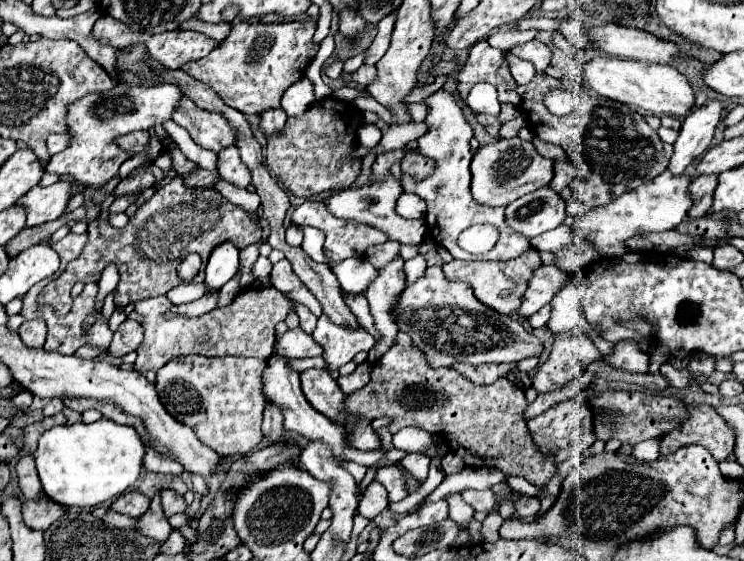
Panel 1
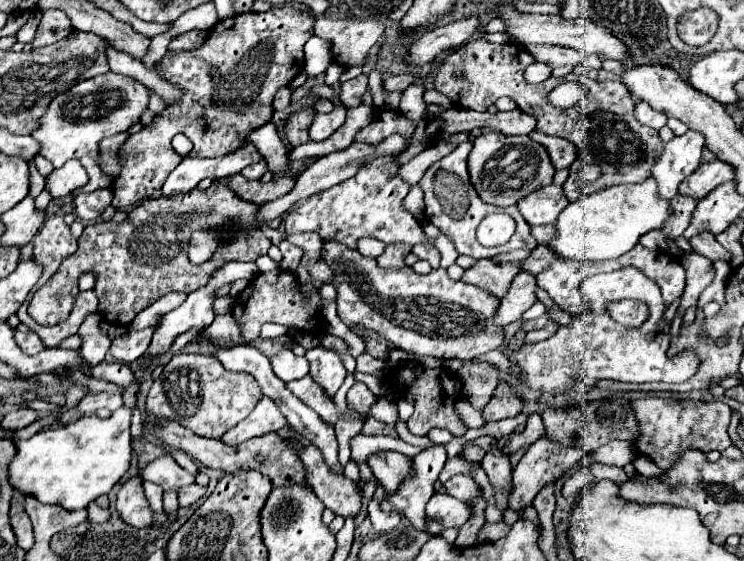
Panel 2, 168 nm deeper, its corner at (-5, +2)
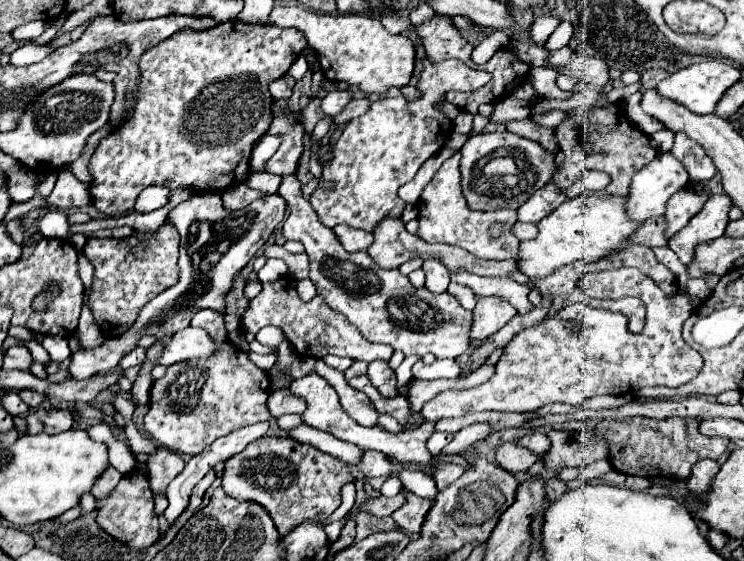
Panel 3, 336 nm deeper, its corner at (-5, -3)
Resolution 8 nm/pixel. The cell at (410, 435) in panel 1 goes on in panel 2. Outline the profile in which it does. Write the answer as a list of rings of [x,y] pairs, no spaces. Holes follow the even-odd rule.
[[[380,397],[377,402],[370,408],[369,415],[374,418],[395,425],[398,418],[396,403],[389,402],[385,397]]]

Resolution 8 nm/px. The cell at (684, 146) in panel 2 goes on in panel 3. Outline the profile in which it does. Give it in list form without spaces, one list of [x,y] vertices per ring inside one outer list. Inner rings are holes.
[[[665,152],[665,154],[657,154],[655,160],[651,164],[647,164],[645,168],[641,168],[633,180],[631,180],[631,188],[629,188],[629,194],[627,194],[627,216],[639,224],[643,224],[645,220],[649,220],[651,216],[661,216],[665,212],[665,202],[675,194],[679,192],[681,188],[685,188],[689,182],[689,176],[685,172],[685,166],[671,154],[671,152]]]

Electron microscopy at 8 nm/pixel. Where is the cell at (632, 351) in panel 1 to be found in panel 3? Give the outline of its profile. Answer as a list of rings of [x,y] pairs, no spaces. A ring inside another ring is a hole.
[[[635,268],[585,274],[581,288],[587,296],[597,298],[637,296],[647,308],[645,330],[633,334],[627,328],[627,318],[619,312],[593,308],[585,302],[569,304],[541,320],[541,324],[517,332],[503,348],[497,370],[485,384],[467,390],[445,390],[429,400],[421,410],[425,420],[437,422],[441,418],[457,418],[483,410],[529,412],[553,402],[581,406],[591,396],[621,396],[645,386],[677,388],[697,376],[703,358],[681,336],[683,322],[693,314],[693,304],[687,294],[667,296]]]

